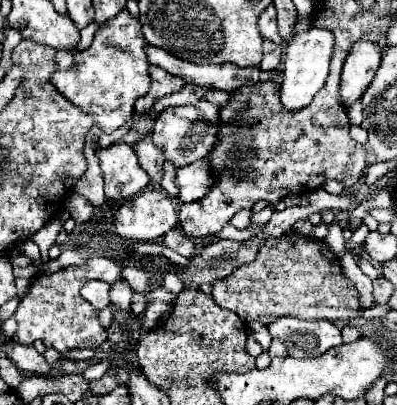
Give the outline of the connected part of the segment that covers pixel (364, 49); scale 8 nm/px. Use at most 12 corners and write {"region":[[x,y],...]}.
{"region":[[359,41],[345,59],[339,97],[361,99],[377,73],[381,49]]}

